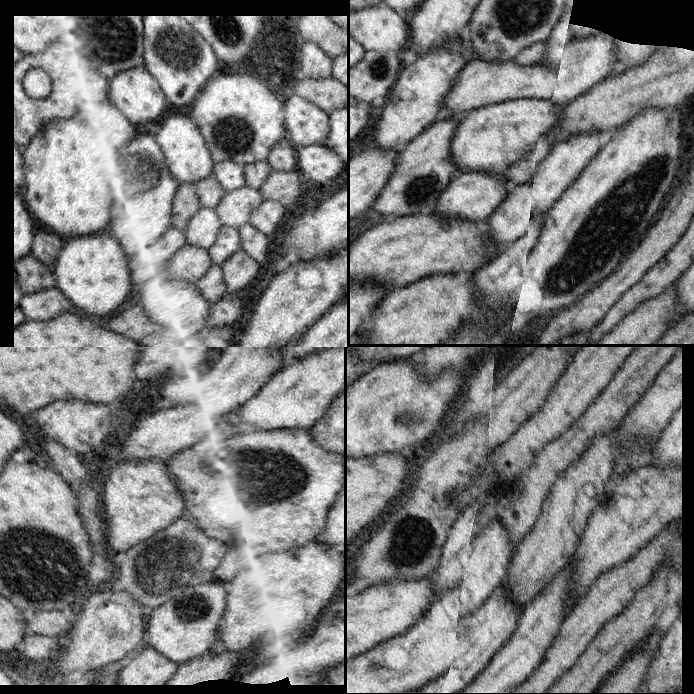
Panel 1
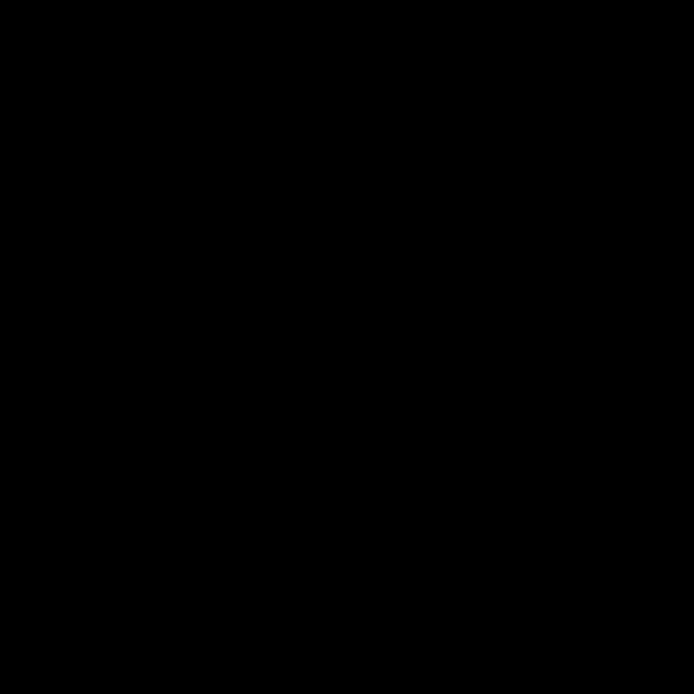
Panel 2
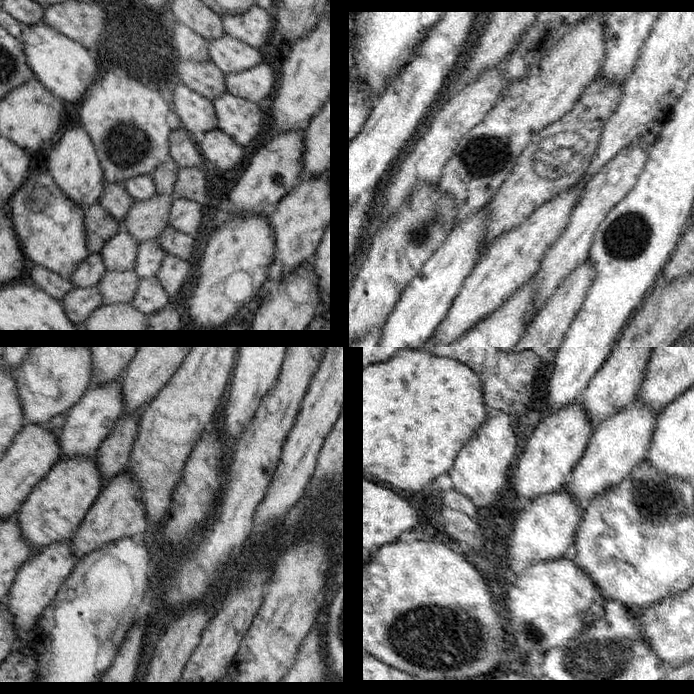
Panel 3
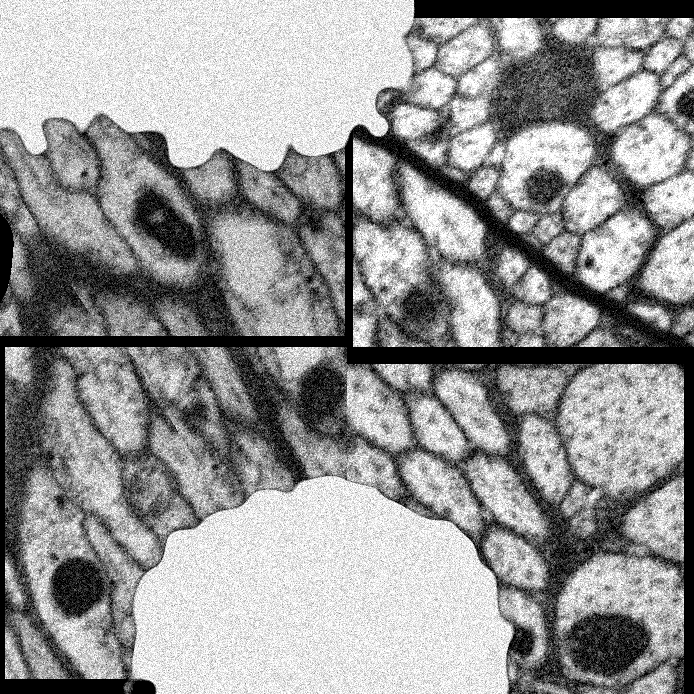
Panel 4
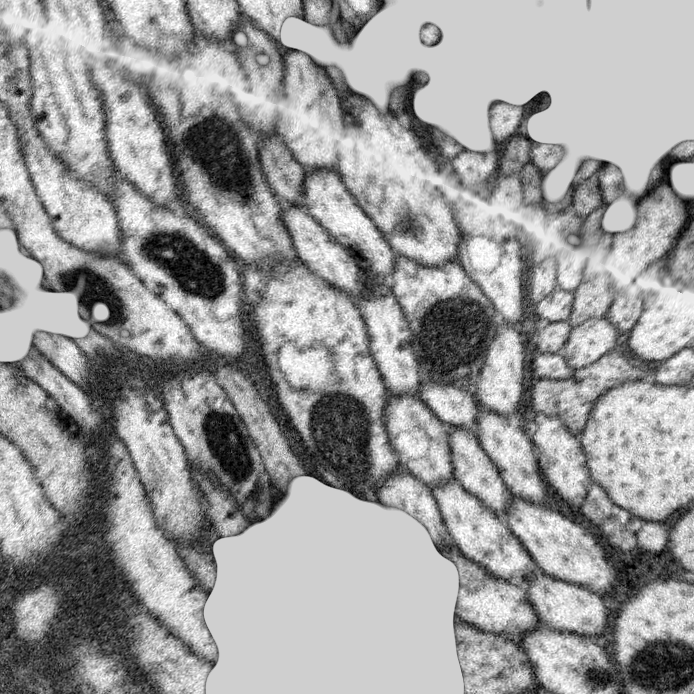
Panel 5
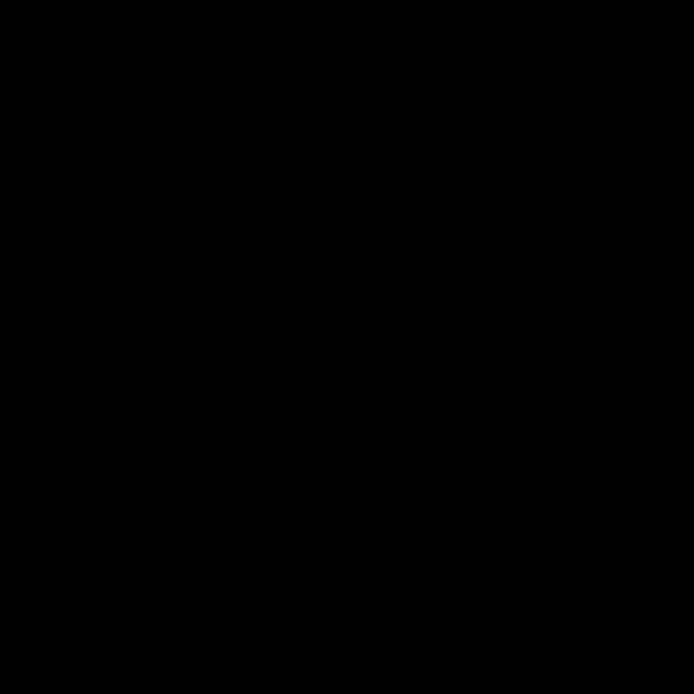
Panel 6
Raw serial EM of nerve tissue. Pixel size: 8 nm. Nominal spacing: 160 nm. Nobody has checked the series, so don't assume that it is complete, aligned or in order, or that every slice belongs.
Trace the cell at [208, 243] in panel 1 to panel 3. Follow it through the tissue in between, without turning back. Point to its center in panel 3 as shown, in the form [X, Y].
[119, 254]

